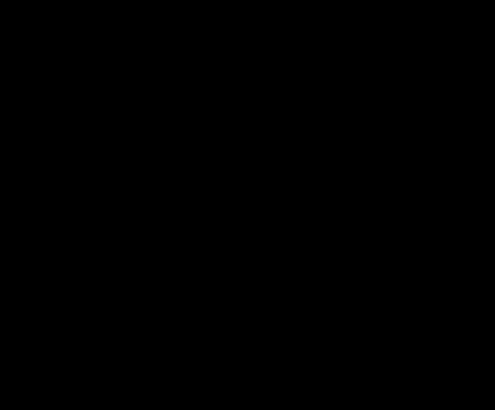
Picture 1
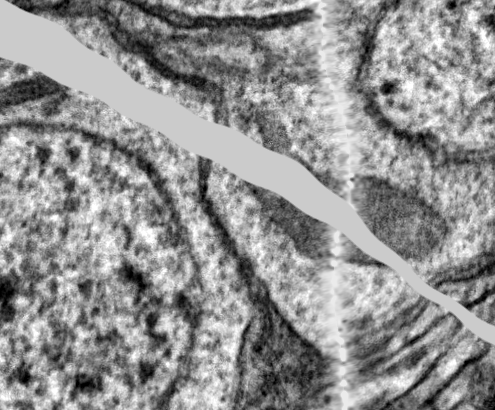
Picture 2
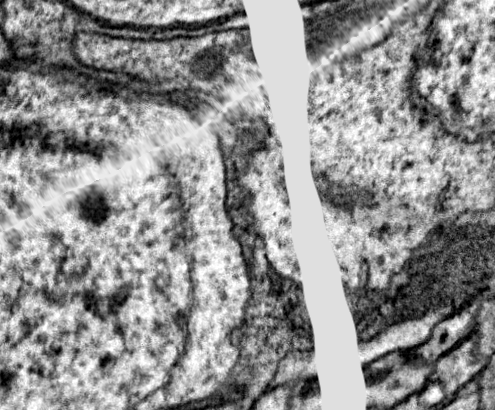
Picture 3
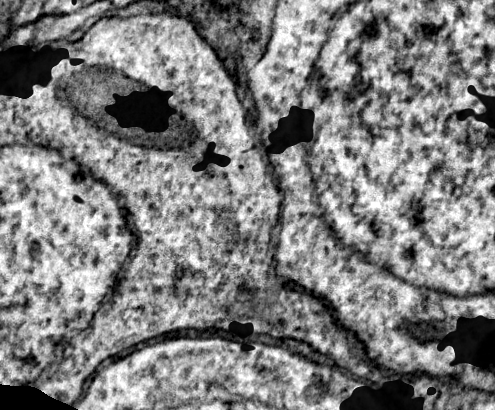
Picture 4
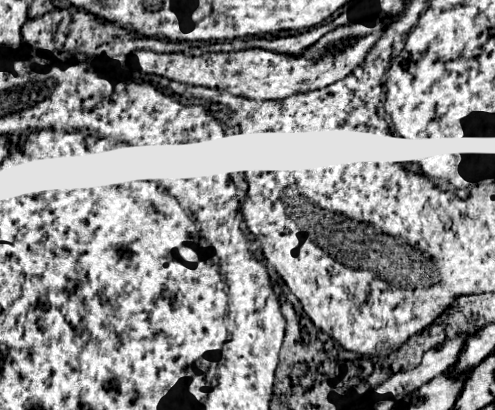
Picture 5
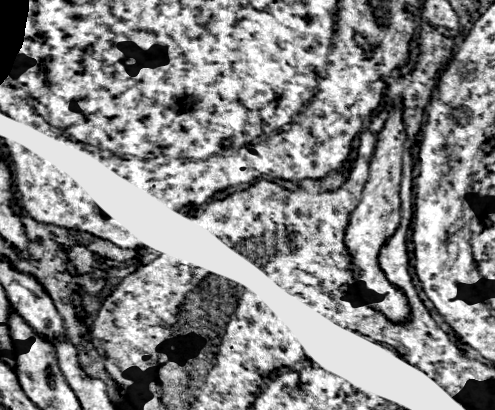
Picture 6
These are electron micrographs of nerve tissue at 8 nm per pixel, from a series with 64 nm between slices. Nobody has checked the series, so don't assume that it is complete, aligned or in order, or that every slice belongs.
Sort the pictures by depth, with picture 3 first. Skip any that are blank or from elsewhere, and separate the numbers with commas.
3, 5, 6, 2, 4

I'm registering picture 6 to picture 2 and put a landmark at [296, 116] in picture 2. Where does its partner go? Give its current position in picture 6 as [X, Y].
[307, 267]

